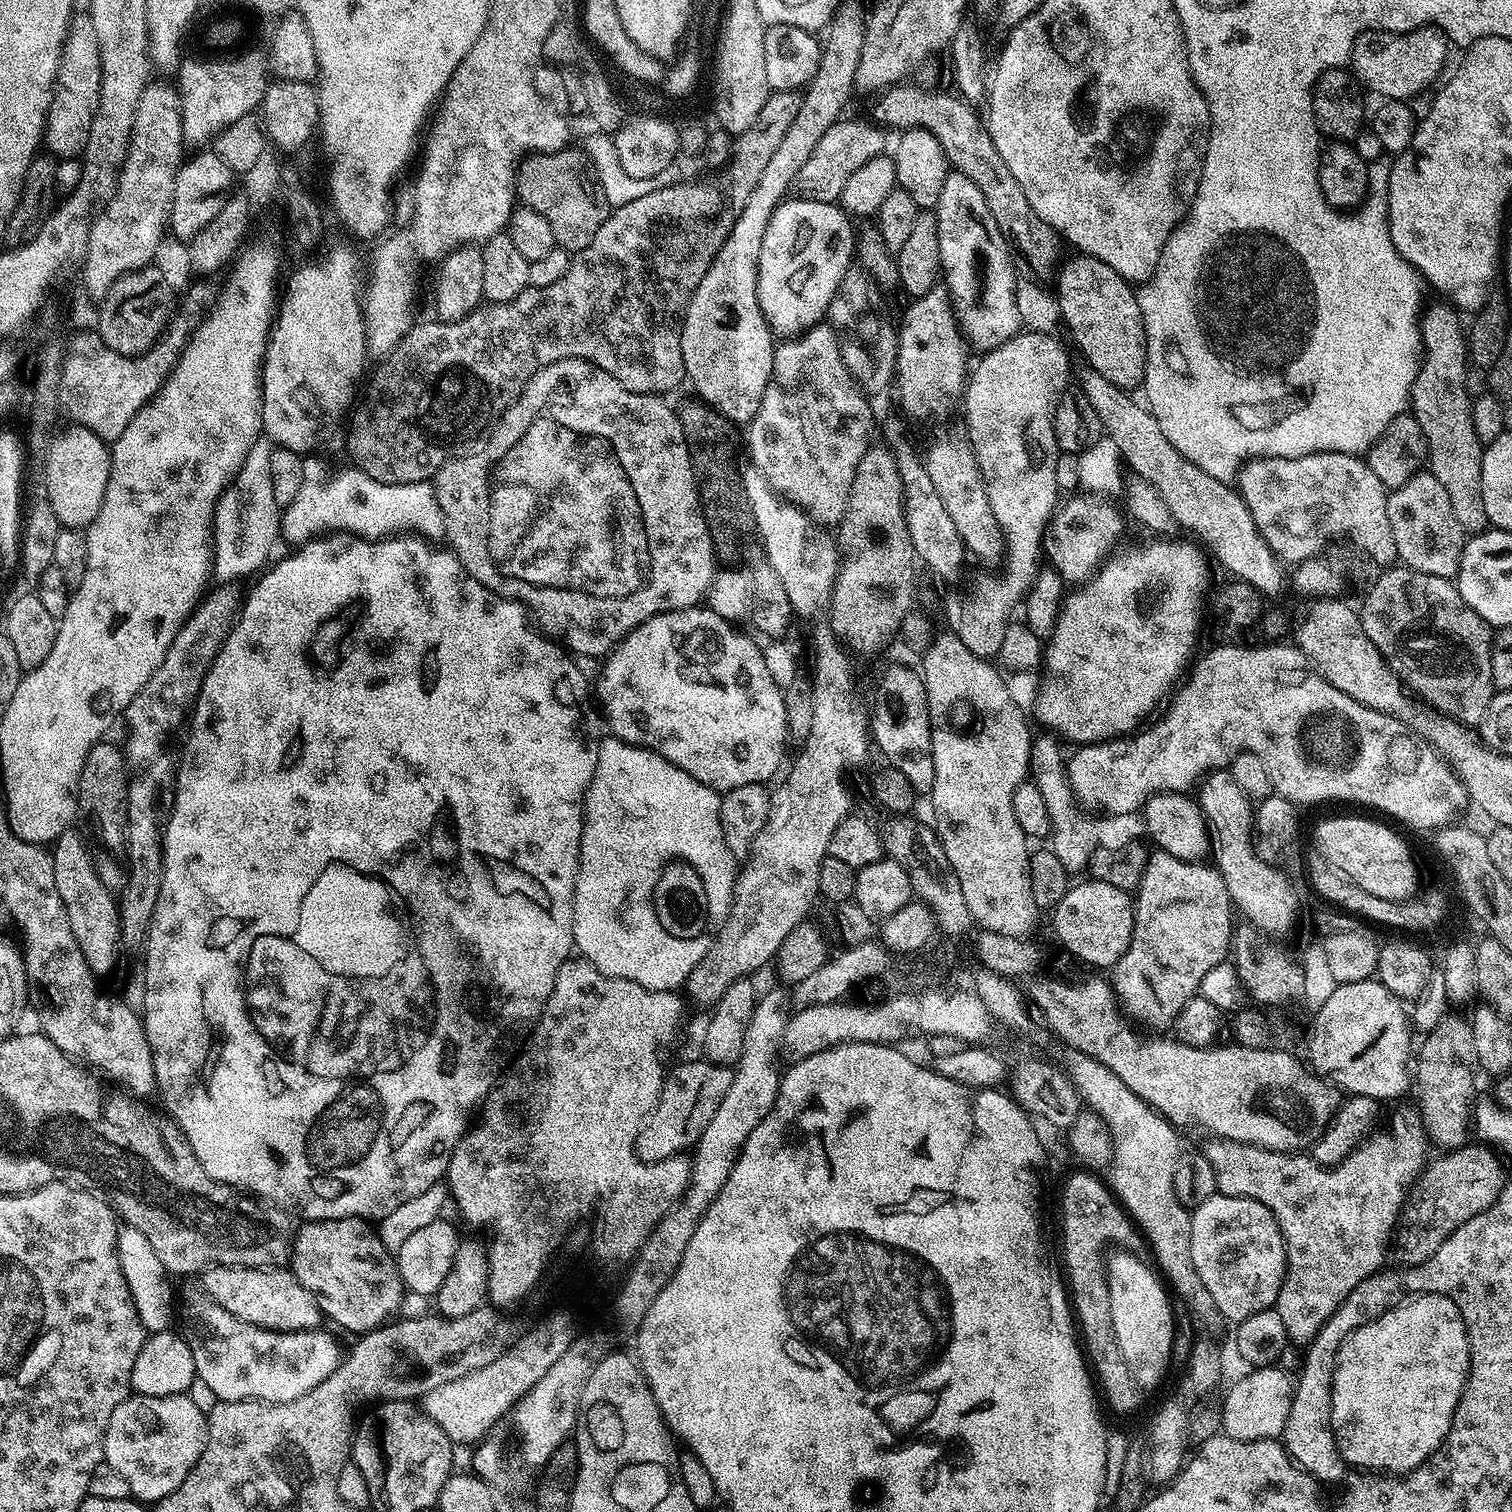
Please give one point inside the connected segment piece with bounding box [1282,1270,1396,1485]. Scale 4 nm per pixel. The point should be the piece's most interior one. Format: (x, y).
(1307, 1437)

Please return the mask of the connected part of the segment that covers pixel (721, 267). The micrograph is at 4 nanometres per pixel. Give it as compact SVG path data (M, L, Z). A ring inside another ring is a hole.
M854 8L837 11L827 25L828 37L823 37L820 50L820 68L800 96L798 114L790 122L790 130L782 137L778 150L770 163L762 169L758 186L750 194L742 214L734 222L726 242L718 250L710 270L698 282L692 300L684 312L682 358L687 379L692 380L696 392L712 408L717 408L728 420L740 426L758 414L762 394L770 382L774 366L776 344L758 302L758 258L762 250L762 237L770 218L788 192L799 181L800 174L814 153L822 134L837 127L840 115L856 88L856 71L862 58L862 38L866 20ZM837 119L837 120L836 120ZM788 192L788 193L787 193Z

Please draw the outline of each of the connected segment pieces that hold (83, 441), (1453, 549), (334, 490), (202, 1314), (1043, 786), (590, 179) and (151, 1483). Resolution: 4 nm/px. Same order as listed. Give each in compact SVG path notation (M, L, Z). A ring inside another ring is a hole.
M68 426L65 432L57 431L46 454L42 471L42 483L48 488L49 500L61 526L77 530L87 529L102 506L106 494L106 482L110 478L112 453L109 445L94 430L79 426Z
M1421 470L1388 494L1388 517L1394 534L1394 546L1399 563L1422 574L1434 574L1438 578L1452 580L1460 568L1466 533L1458 526L1454 510L1450 507L1450 494L1431 470Z
M308 454L304 456L302 462L302 487L298 489L298 494L294 497L294 502L290 502L290 506L286 506L280 513L280 535L281 541L292 544L291 546L299 546L308 543L309 540L329 532L351 532L354 536L362 536L370 540L379 540L385 536L391 536L399 533L401 530L411 530L413 533L423 536L430 542L440 542L445 539L444 534L444 515L442 514L442 506L436 497L436 489L431 483L423 480L413 480L407 484L387 484L386 482L378 482L374 478L370 478L360 468L355 466L347 466L348 468L340 468L337 472L332 472L332 468L324 460L319 460L319 455Z
M203 1286L179 1289L178 1331L194 1354L199 1383L204 1383L217 1401L294 1402L306 1390L326 1382L342 1359L342 1348L340 1352L335 1338L325 1330L275 1332L242 1322L230 1310L222 1310Z
M1037 735L1032 742L1032 762L1030 765L1030 780L1036 784L1042 799L1046 804L1046 811L1051 824L1050 847L1054 854L1062 861L1062 866L1070 874L1076 874L1079 868L1082 870L1089 867L1089 860L1099 844L1099 830L1097 821L1088 816L1068 781L1066 767L1066 752L1060 749L1061 741L1055 735Z
M569 146L560 152L538 152L521 159L516 169L516 195L519 203L530 210L538 210L546 222L550 222L550 230L554 230L557 245L569 254L575 254L590 246L594 234L598 234L600 224L606 222L610 211L608 199L603 191L596 192L596 176L591 172L592 164L589 153L579 147Z
M132 1394L129 1395L127 1400L123 1400L118 1406L118 1410L114 1410L114 1414L110 1414L110 1426L106 1426L106 1438L104 1439L104 1463L114 1466L114 1470L118 1470L118 1474L122 1474L122 1478L126 1478L126 1483L130 1486L132 1496L135 1497L135 1499L141 1502L155 1502L166 1498L171 1492L178 1490L178 1486L182 1486L186 1474L190 1474L190 1470L194 1470L194 1466L206 1446L208 1418L205 1409L203 1407L200 1409L190 1397L191 1395L188 1394L178 1396L142 1396Z

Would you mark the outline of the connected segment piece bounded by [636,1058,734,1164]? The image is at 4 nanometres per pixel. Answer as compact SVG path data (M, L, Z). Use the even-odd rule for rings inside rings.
M707 1058L699 1059L688 1060L667 1073L656 1108L640 1128L636 1153L648 1164L695 1149L702 1130L710 1126L710 1118L714 1118L722 1098L726 1098L726 1093L730 1091L730 1082L734 1082L733 1069Z

